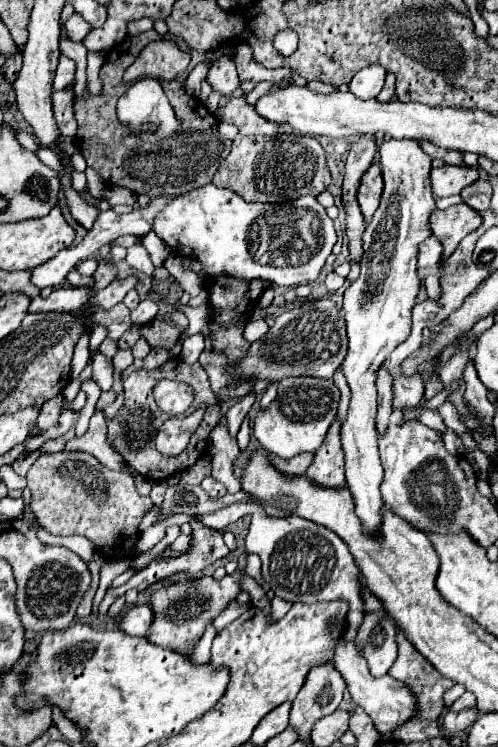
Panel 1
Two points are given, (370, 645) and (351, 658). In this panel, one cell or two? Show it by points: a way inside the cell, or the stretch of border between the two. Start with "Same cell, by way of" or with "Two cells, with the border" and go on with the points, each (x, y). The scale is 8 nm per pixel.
Two cells, with the border (354, 640), (357, 644), (357, 647), (359, 647), (360, 652), (363, 654), (363, 657), (367, 660), (371, 675), (376, 678), (381, 678), (388, 674)

